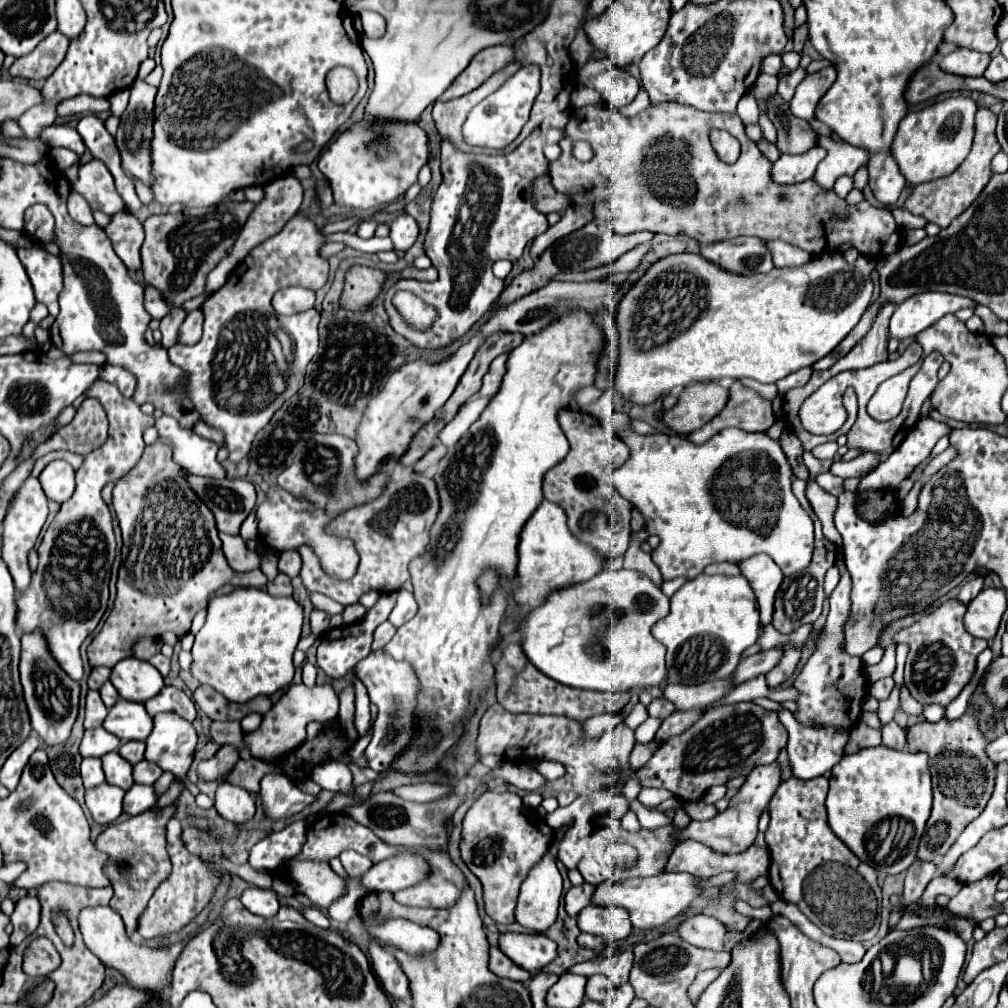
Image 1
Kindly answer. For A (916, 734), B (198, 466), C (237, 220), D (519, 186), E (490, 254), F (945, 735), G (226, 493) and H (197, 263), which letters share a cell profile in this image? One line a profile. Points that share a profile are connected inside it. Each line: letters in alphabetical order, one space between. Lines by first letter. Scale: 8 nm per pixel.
A F
B
C H
D E
G

